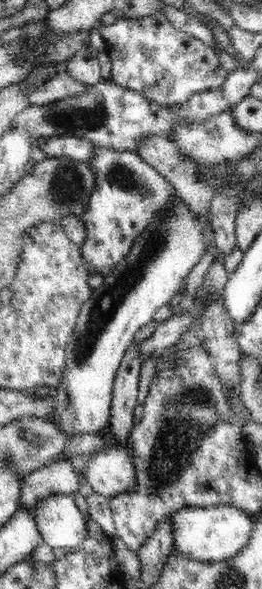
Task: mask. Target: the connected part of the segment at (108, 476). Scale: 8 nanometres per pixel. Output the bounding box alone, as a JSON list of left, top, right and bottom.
[83,447,136,498]

